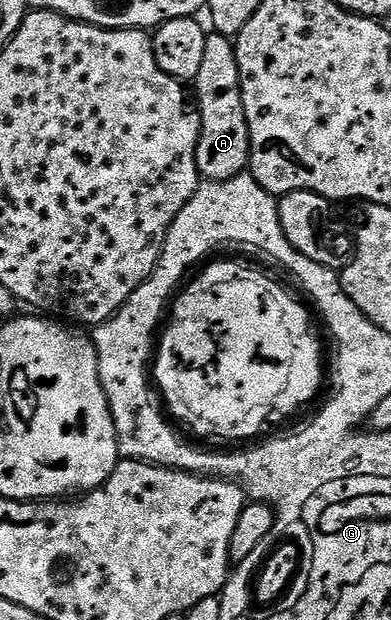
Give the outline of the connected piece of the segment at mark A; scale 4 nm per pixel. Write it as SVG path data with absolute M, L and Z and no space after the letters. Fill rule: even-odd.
M208 33L201 72L193 83L201 116L201 132L197 144L197 168L200 179L224 182L244 173L251 161L249 124L245 120L245 104L241 100L241 76L237 72L235 44L224 34Z

